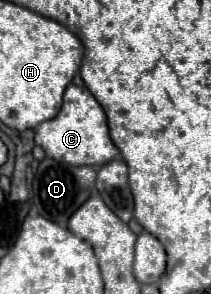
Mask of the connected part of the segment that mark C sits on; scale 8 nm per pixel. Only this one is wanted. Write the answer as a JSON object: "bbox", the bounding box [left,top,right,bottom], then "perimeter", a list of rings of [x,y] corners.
{"bbox":[35,85,119,165],"perimeter":[[[69,85],[65,89],[59,115],[43,121],[35,129],[35,143],[47,153],[47,157],[67,165],[105,165],[119,157],[119,149],[109,137],[109,125],[103,107],[97,103],[89,89],[77,85]]]}

